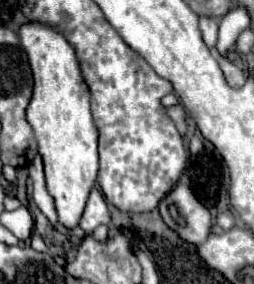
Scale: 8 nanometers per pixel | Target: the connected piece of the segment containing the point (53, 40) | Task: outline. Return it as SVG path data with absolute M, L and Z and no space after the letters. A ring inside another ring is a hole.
M27 21L19 29L19 39L33 73L33 97L27 107L27 121L31 123L39 143L47 191L55 199L59 221L65 227L75 227L99 171L97 129L89 109L89 87L83 79L77 53L63 33L51 25Z

